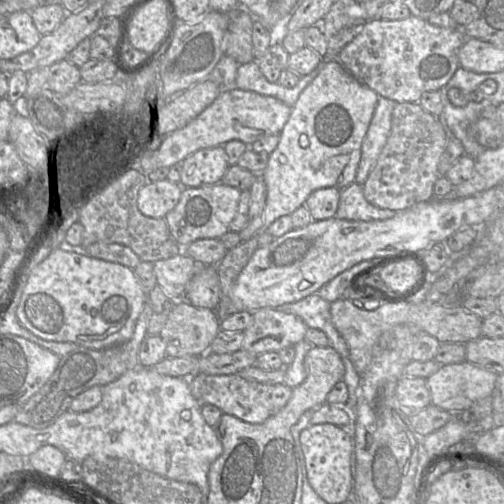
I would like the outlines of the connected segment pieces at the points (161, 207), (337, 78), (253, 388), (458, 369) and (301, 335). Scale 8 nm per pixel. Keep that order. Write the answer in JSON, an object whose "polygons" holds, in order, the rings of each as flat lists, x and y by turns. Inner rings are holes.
{"polygons":[[[167,178,147,183,138,192,138,210,147,217,164,218,179,202,181,192,182,186]],[[339,59,324,67,302,91,280,132,275,150,261,174,267,186,263,230,281,216,304,206,309,195,321,188,344,189,355,181,362,142,373,117,379,94,350,74]],[[197,373,189,378,192,396,201,404,212,404,224,414,232,415,244,422,260,424,276,414,288,402,292,388,283,384,265,384,250,381,238,374,207,375]],[[464,360,442,365,426,381,431,404,453,414,492,395,498,374]],[[275,308,252,313,252,322,244,330,242,348,253,355,278,352,305,339,308,326,298,316]]]}

